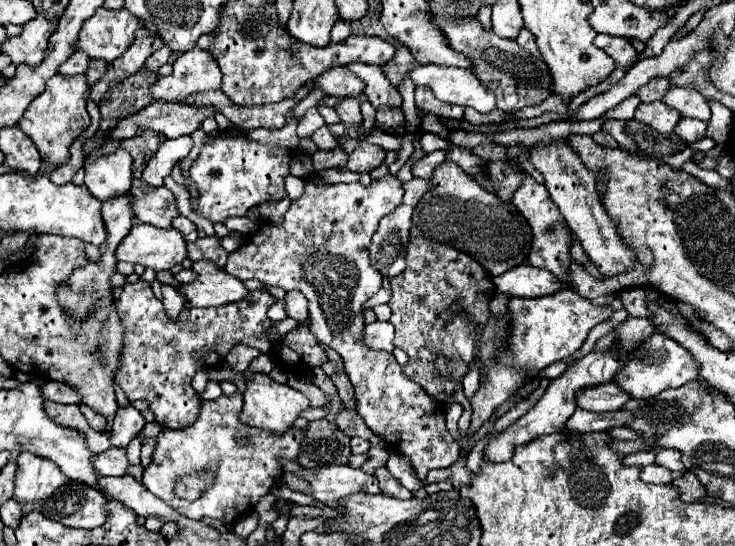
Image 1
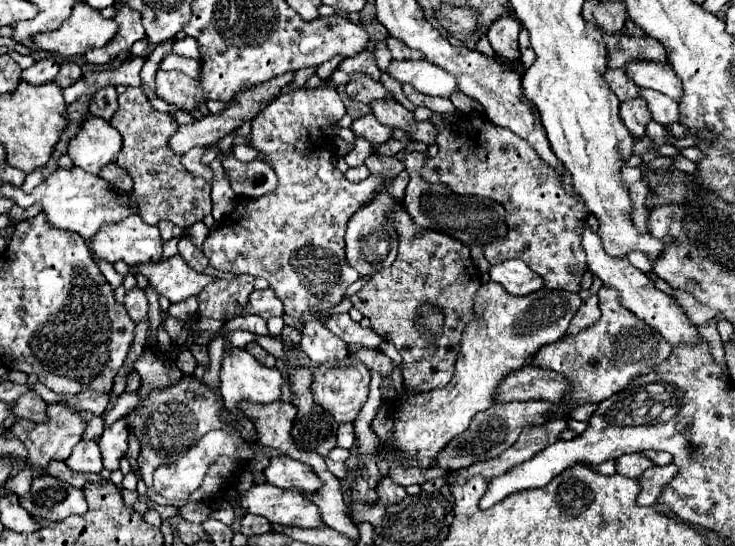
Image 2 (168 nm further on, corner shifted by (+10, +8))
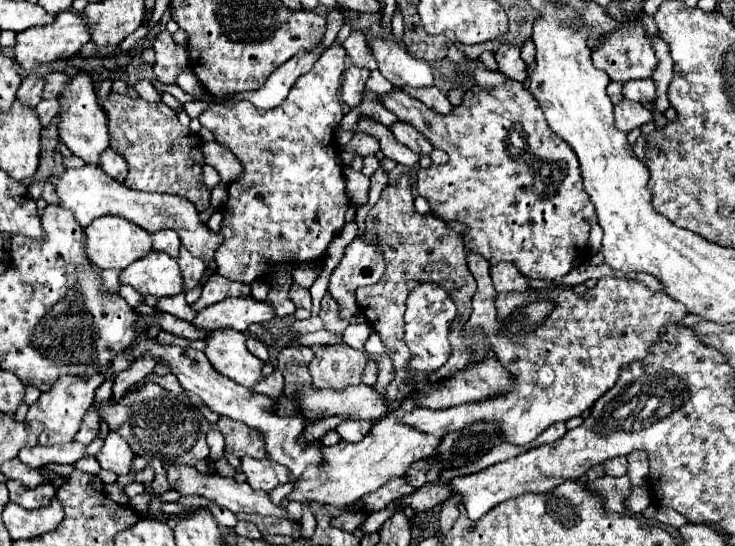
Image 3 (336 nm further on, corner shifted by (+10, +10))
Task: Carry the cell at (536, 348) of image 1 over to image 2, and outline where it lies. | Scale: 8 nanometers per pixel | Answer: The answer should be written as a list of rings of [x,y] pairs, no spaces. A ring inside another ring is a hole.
[[[488,280],[474,294],[474,320],[466,326],[460,352],[456,360],[456,372],[448,386],[436,388],[422,394],[406,394],[396,408],[394,414],[394,430],[392,438],[382,442],[384,452],[402,452],[412,458],[394,458],[394,464],[404,468],[428,468],[432,466],[432,456],[452,440],[464,432],[476,412],[490,408],[492,396],[500,380],[526,364],[530,358],[544,346],[560,340],[566,334],[568,324],[582,300],[572,292],[552,292],[540,290],[528,296],[510,296],[500,288],[500,284]],[[518,320],[526,320],[526,328],[518,328]]]

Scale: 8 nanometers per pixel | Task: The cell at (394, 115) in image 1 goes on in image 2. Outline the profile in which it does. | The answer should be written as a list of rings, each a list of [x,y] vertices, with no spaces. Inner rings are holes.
[[[366,114],[366,116],[358,118],[358,120],[354,120],[352,132],[358,138],[364,138],[370,144],[376,144],[376,146],[380,146],[380,144],[384,144],[384,142],[388,142],[392,138],[392,130],[388,130],[388,126],[380,124],[372,114]]]

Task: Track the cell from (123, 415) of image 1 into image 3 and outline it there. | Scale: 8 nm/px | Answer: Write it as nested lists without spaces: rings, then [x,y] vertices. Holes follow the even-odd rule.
[[[110,432],[106,436],[102,450],[96,454],[96,460],[100,462],[100,466],[114,474],[128,474],[132,458],[134,458],[134,454],[132,454],[128,442],[116,432]]]

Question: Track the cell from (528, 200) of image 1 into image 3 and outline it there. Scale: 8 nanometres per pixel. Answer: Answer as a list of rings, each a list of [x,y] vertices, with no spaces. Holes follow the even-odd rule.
[[[508,80],[488,92],[472,86],[466,92],[464,102],[446,116],[428,110],[428,106],[416,102],[416,98],[410,98],[400,88],[378,98],[386,110],[404,122],[410,122],[434,148],[440,148],[450,156],[446,164],[430,164],[430,168],[418,170],[416,190],[430,202],[430,208],[438,218],[458,220],[468,226],[470,232],[462,238],[470,252],[482,254],[492,266],[498,262],[514,262],[528,278],[544,280],[562,280],[574,266],[578,268],[582,264],[590,226],[598,222],[596,210],[582,188],[576,154],[566,142],[552,134],[538,102],[524,84]]]

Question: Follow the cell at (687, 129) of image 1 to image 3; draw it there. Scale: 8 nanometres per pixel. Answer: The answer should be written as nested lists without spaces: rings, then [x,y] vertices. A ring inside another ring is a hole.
[[[630,80],[624,84],[624,98],[632,102],[654,102],[656,100],[656,84],[652,80]]]

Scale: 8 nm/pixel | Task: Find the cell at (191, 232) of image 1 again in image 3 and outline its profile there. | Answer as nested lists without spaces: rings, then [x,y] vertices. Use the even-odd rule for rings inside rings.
[[[158,230],[156,234],[152,234],[152,240],[154,240],[154,248],[160,250],[160,252],[166,252],[170,256],[178,256],[178,250],[180,250],[180,238],[174,230]]]

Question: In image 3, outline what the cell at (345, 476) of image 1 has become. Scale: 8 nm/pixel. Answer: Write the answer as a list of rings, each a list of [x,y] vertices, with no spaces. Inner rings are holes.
[[[242,458],[242,472],[246,474],[246,482],[256,488],[270,492],[276,486],[282,486],[290,482],[290,472],[286,466],[280,466],[268,458],[264,460],[252,460],[252,458]]]

